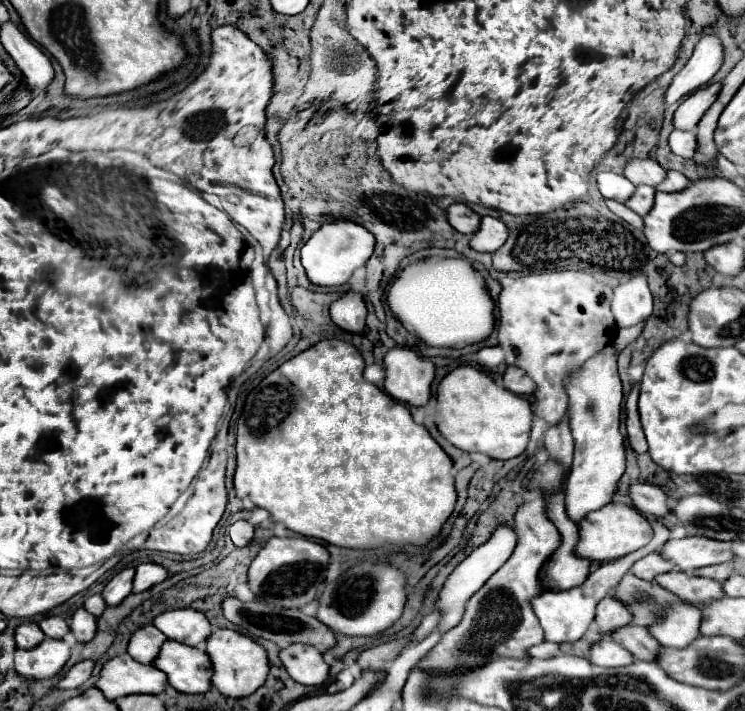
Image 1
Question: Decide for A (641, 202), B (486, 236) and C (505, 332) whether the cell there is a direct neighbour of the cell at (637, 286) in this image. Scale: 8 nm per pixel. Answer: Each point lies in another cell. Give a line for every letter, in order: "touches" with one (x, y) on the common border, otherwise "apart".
A: apart
B: apart
C: touches (611, 310)

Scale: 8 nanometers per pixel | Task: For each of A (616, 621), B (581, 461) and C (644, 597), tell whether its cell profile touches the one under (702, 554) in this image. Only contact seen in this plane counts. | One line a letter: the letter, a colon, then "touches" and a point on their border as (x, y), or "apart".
A: apart
B: apart
C: apart

